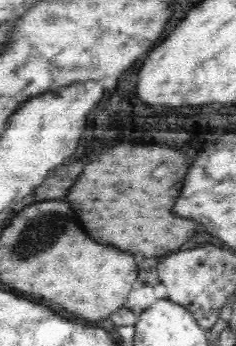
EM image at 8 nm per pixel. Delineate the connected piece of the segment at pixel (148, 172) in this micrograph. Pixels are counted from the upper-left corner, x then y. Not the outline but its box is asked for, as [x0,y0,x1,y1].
[67,144,195,258]

